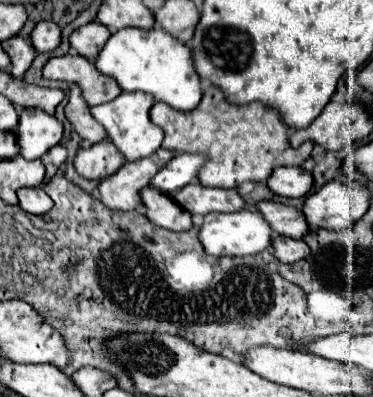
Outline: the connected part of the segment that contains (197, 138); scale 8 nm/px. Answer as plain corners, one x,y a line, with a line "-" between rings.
206,88
202,102
190,112
178,112
168,104
156,102
150,110
150,120
164,130
162,148
170,152
206,154
208,160
198,172
202,186
236,188
242,182
264,182
278,166
302,166
312,146
294,150
288,142
288,126
282,122
276,110
250,102
246,106
234,106
226,102
220,88

